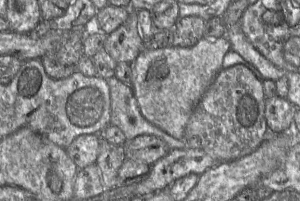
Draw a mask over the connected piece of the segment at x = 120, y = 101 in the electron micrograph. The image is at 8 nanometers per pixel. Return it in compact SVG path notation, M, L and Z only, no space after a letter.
M116 77L105 80L109 85L111 96L110 124L123 131L127 142L137 136L152 135L163 140L169 150L188 149L184 138L177 140L171 137L143 117L131 85L124 84Z

